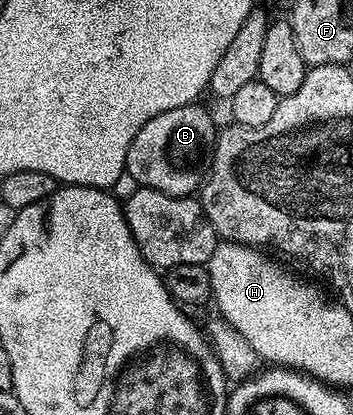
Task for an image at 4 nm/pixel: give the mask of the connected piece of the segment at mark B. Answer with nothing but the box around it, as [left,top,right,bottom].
[125,104,218,198]

